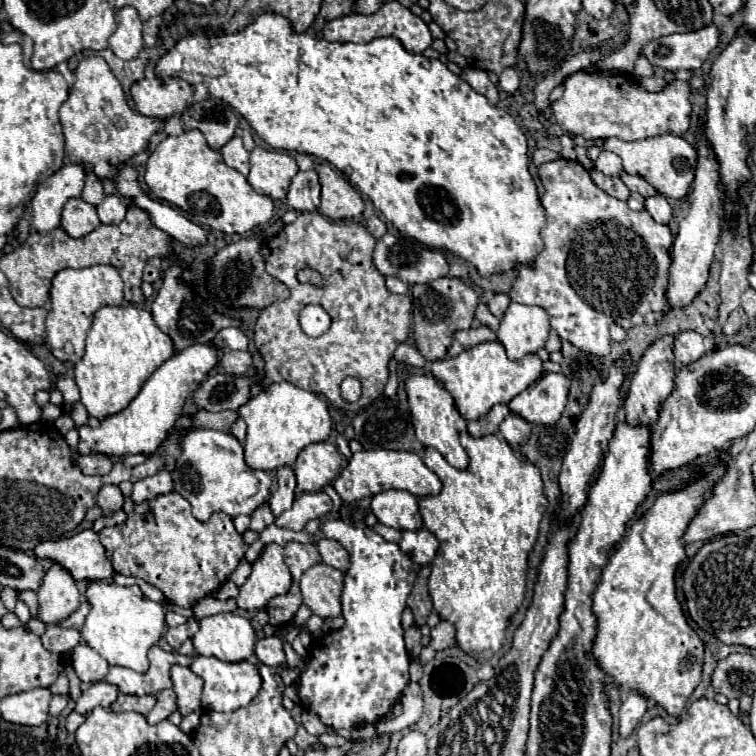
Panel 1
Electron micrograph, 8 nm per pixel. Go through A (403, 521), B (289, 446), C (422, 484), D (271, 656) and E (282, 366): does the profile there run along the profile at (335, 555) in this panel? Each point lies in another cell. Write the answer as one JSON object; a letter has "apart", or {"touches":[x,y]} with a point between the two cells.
{"A":"apart","B":"apart","C":"apart","D":"apart","E":"apart"}

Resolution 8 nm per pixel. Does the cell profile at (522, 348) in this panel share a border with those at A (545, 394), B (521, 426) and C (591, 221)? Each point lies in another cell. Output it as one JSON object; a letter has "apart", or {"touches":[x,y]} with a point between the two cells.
{"A":"apart","B":"apart","C":{"touches":[539,307]}}

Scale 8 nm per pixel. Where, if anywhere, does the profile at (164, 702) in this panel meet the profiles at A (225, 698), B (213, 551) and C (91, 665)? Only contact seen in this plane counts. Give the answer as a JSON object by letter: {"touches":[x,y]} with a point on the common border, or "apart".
{"A":"apart","B":"apart","C":"apart"}

